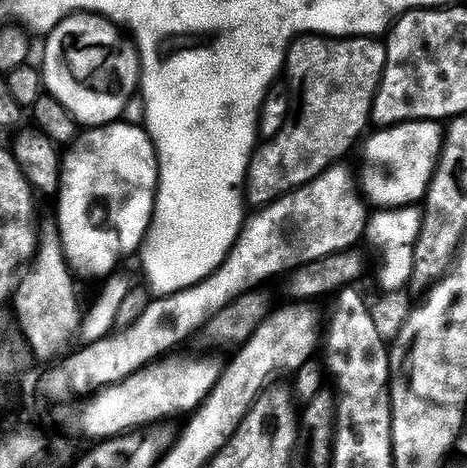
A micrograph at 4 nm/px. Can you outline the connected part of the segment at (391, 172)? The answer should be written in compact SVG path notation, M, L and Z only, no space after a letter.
M436 121L399 123L393 127L373 130L363 140L364 152L360 155L358 187L363 198L376 209L419 204L432 183L432 175L440 159L440 150L444 148L444 133L445 128Z

